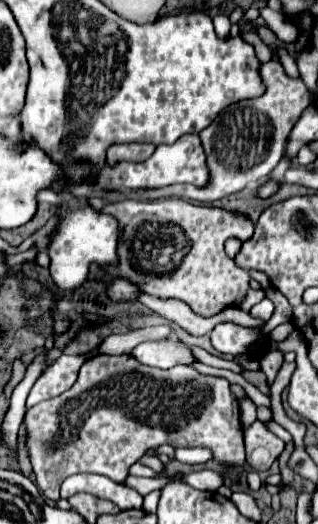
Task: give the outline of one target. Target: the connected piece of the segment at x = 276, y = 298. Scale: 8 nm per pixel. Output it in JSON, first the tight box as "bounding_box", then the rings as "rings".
{"bounding_box":[260,287,292,336],"rings":[[[271,287],[265,290],[266,297],[270,299],[275,306],[274,316],[269,321],[260,326],[262,336],[268,336],[279,324],[289,322],[292,319],[292,306],[286,297],[277,289]]]}

